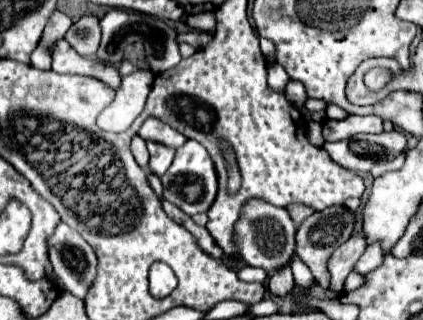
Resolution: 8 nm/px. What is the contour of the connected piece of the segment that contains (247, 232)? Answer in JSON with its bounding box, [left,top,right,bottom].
[235,200,295,276]

